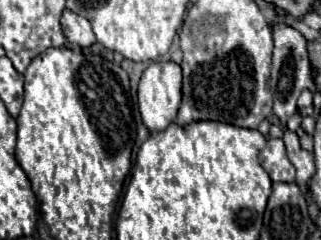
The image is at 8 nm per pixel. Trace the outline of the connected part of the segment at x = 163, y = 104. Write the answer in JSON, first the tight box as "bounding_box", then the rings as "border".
{"bounding_box":[139,62,181,132],"border":[[[153,62],[139,80],[139,112],[151,132],[165,130],[181,104],[181,68],[175,62]]]}

